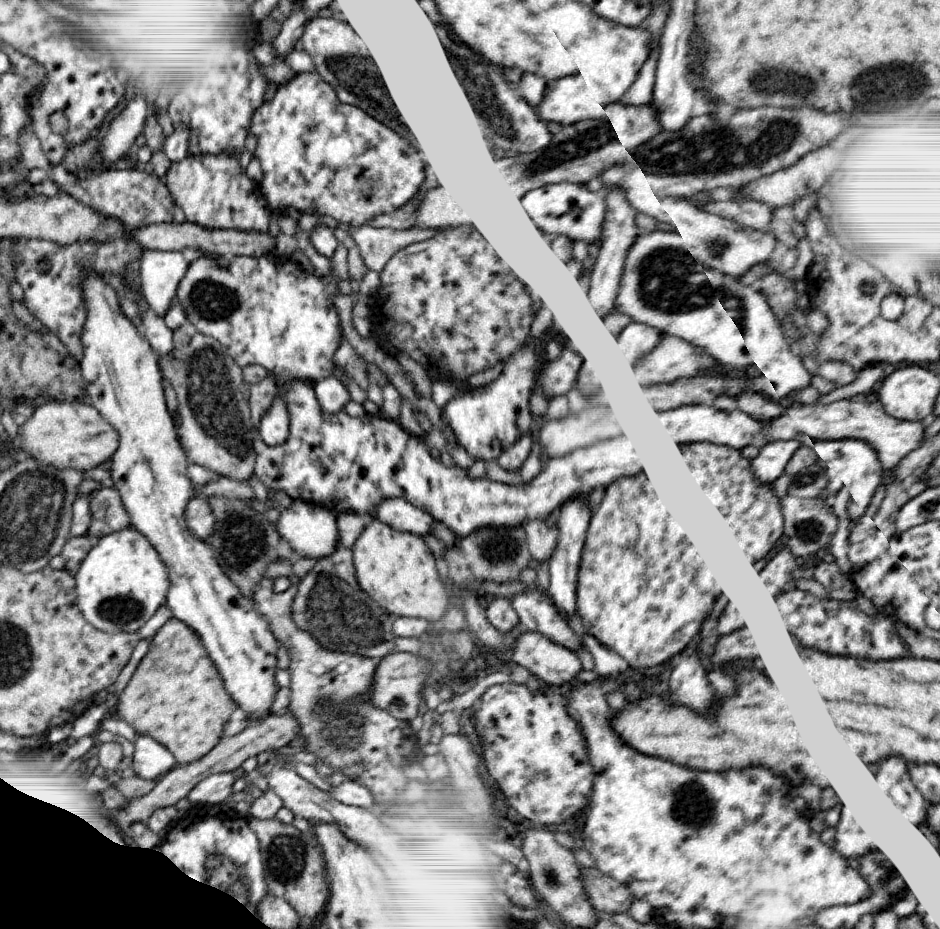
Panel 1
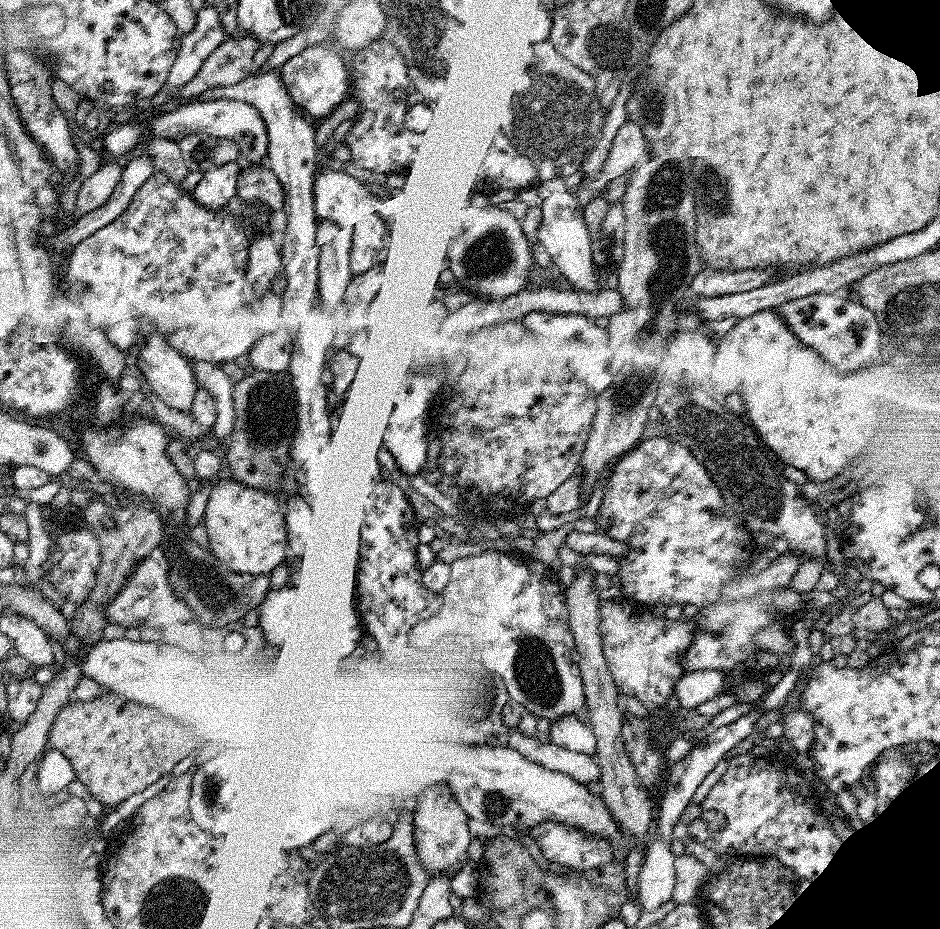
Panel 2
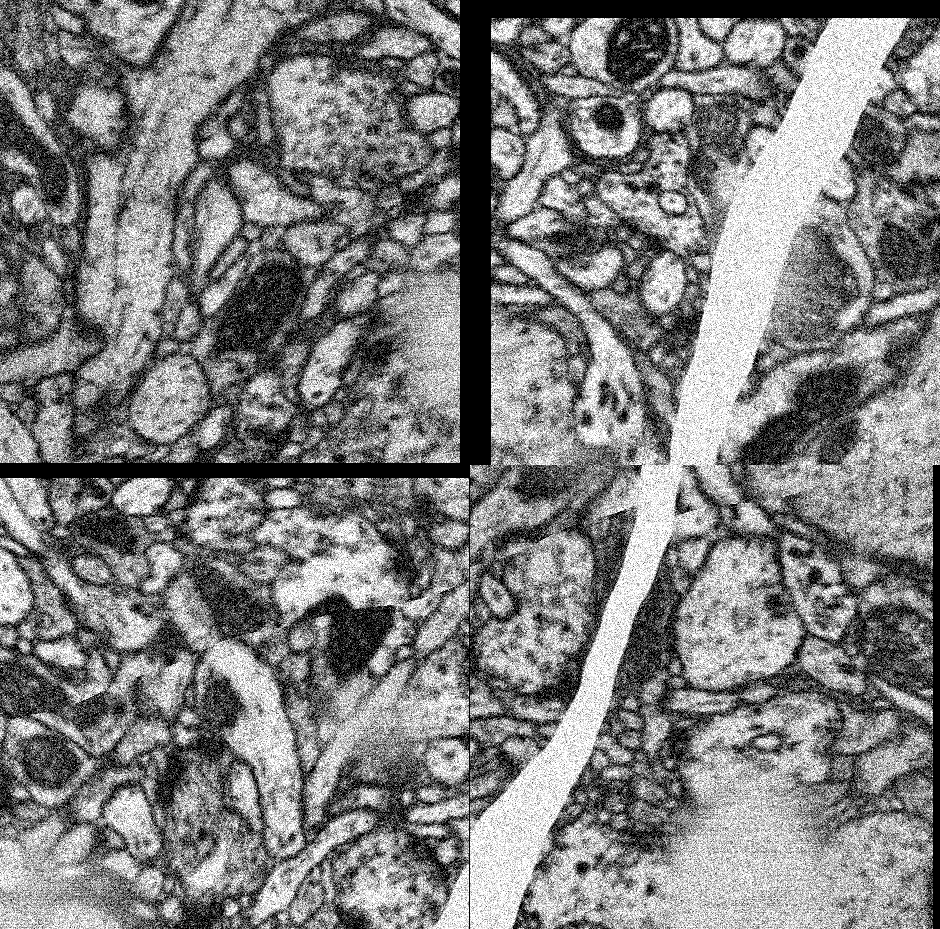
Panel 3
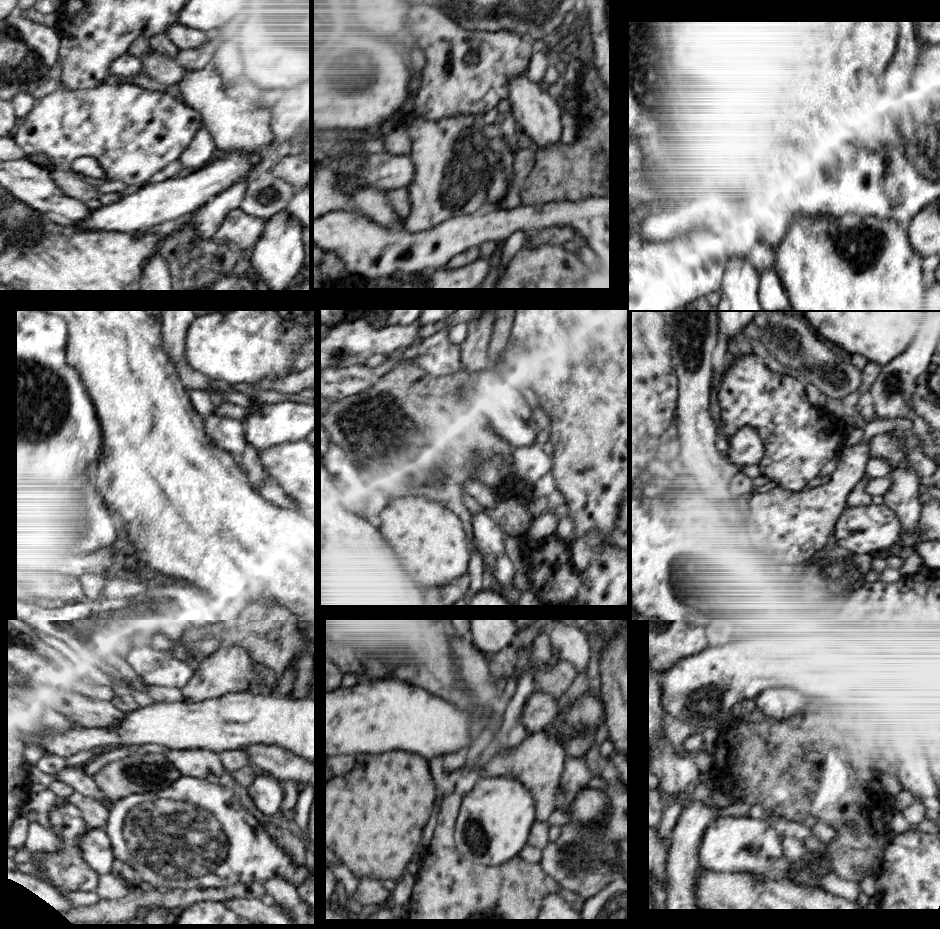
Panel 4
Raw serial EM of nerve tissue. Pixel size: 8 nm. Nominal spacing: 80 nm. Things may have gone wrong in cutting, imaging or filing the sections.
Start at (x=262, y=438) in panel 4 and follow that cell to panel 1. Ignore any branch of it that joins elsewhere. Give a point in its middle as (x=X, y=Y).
(x=564, y=562)

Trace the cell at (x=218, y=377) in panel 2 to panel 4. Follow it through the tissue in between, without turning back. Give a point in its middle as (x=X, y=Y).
(x=342, y=469)

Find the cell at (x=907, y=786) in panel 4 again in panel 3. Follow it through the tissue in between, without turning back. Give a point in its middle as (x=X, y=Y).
(x=282, y=885)

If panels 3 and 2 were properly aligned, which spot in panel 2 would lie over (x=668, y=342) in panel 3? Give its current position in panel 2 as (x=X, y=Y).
(x=597, y=266)

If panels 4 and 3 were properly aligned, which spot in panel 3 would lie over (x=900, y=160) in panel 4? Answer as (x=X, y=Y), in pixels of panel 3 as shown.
(x=847, y=615)

